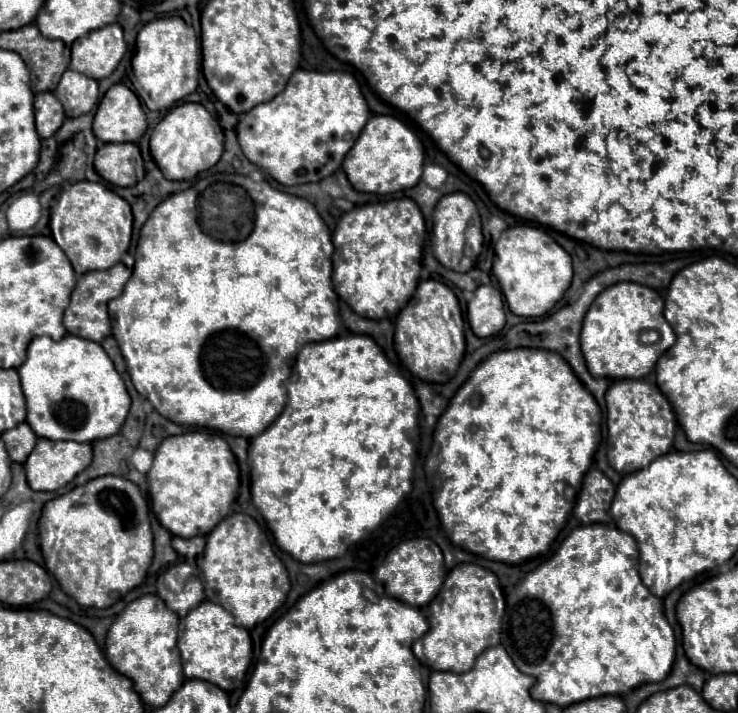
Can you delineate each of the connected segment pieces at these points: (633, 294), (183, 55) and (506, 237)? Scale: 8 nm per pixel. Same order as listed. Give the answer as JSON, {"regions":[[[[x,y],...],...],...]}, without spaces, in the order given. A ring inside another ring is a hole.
{"regions":[[[[622,281],[604,289],[592,307],[588,309],[580,333],[580,345],[584,359],[588,363],[588,371],[592,377],[608,377],[608,379],[642,379],[646,377],[658,357],[672,347],[676,335],[668,321],[664,319],[664,299],[658,291],[644,287],[640,283]],[[654,329],[660,333],[656,343],[642,343],[642,331]]],[[[164,17],[146,23],[138,37],[136,37],[136,53],[132,57],[132,84],[137,95],[150,110],[170,109],[180,99],[190,95],[198,87],[198,75],[200,75],[200,43],[196,31],[186,25],[180,17]]],[[[532,225],[508,227],[493,247],[485,248],[479,255],[477,268],[496,275],[500,289],[508,301],[508,307],[514,315],[520,317],[542,317],[546,315],[558,299],[564,295],[572,281],[572,259],[570,255],[542,229]],[[496,251],[496,255],[494,255]],[[494,257],[494,265],[493,264]]]]}

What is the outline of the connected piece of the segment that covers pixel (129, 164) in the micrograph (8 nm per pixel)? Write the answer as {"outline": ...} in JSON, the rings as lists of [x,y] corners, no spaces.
{"outline":[[[105,143],[96,151],[94,167],[112,185],[130,187],[145,177],[144,160],[135,143]]]}

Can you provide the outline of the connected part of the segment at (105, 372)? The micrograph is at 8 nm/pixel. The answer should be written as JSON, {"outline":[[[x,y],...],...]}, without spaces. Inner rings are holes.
{"outline":[[[66,335],[60,341],[36,337],[28,345],[28,357],[18,375],[28,405],[26,421],[38,437],[92,443],[118,433],[128,415],[130,395],[100,343],[76,335]]]}

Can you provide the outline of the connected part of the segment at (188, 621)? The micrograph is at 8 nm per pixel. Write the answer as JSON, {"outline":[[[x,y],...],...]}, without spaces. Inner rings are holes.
{"outline":[[[202,601],[186,615],[184,631],[178,635],[178,649],[182,653],[182,669],[188,679],[202,679],[224,691],[242,687],[252,663],[252,641],[248,631],[238,627],[228,611],[210,601]]]}

